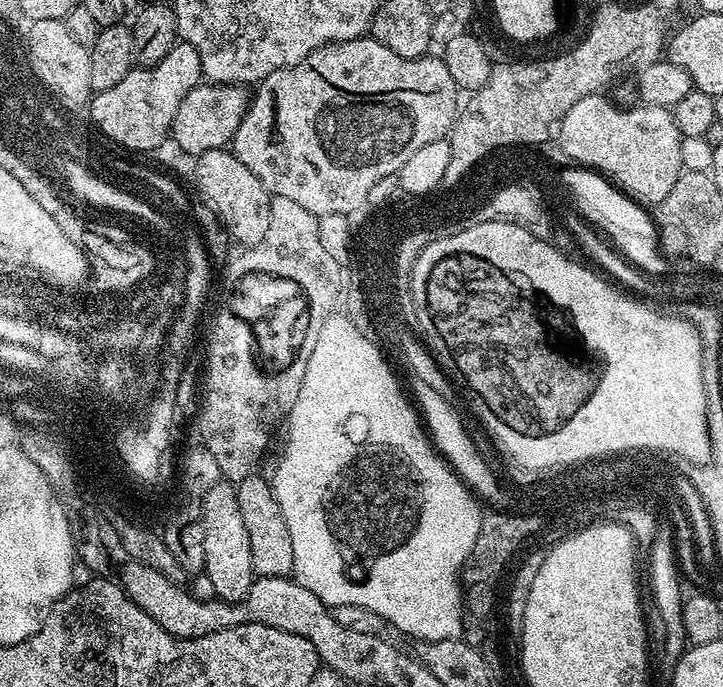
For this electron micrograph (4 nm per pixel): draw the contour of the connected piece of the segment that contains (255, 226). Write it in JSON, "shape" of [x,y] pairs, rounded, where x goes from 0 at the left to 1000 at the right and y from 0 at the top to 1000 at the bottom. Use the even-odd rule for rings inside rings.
{"shape":[[[314,214],[285,218],[270,229],[271,274],[282,290],[282,297],[310,325],[310,332],[328,349],[328,357],[360,355],[373,335],[373,300],[378,284],[362,271],[357,253],[329,236]]]}

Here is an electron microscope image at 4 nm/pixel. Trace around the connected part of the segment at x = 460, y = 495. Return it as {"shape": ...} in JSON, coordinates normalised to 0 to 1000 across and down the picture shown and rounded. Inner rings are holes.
{"shape":[[[470,459],[458,460],[440,485],[440,499],[434,504],[434,515],[429,515],[412,585],[407,585],[396,607],[398,642],[393,646],[393,659],[382,675],[382,689],[373,693],[376,716],[390,742],[390,754],[396,754],[396,771],[401,771],[401,795],[407,795],[404,838],[409,849],[423,853],[429,865],[440,865],[447,879],[501,882],[537,902],[544,916],[570,926],[571,933],[632,929],[639,920],[639,828],[661,783],[667,741],[658,735],[660,723],[646,705],[604,656],[571,584],[559,578],[546,544],[537,537],[530,515],[523,509],[526,507],[497,483],[491,464],[480,466]]]}

